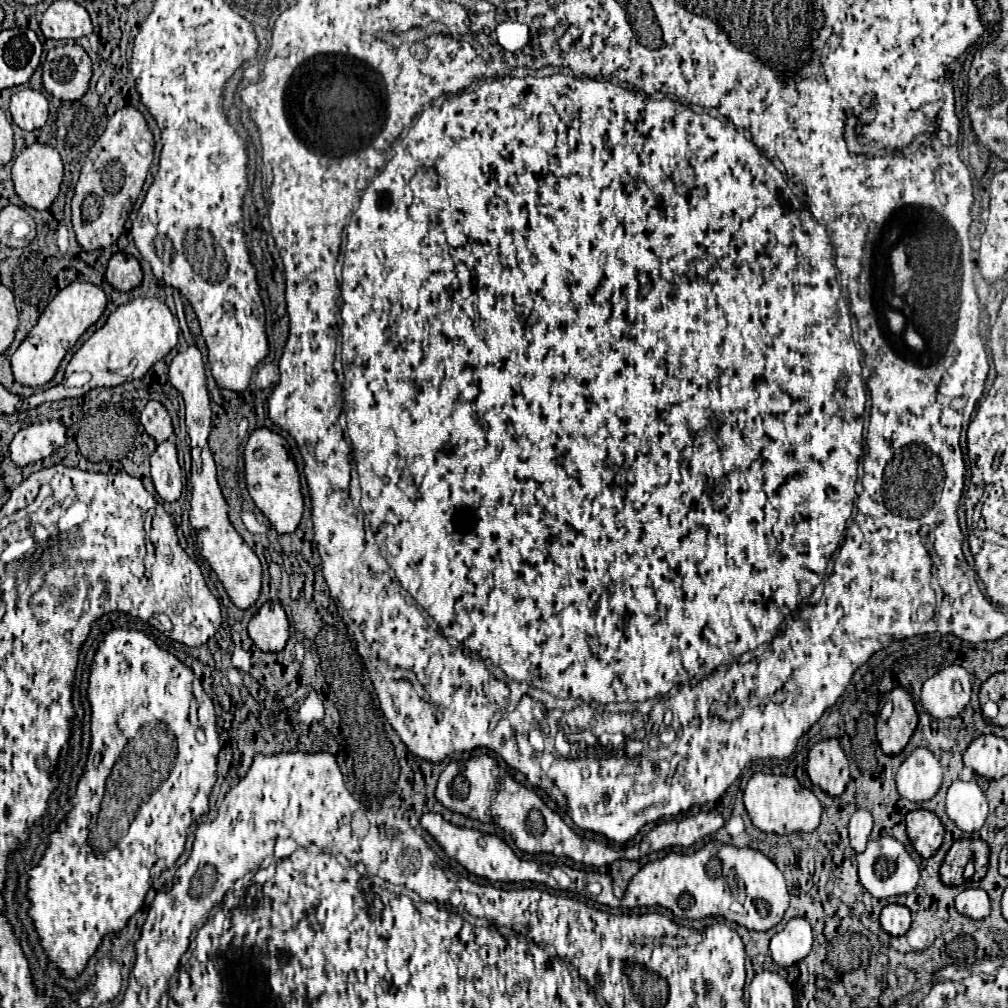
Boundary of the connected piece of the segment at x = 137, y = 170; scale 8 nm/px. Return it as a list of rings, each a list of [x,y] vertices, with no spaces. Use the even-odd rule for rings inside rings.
[[[134,107],[118,109],[110,117],[102,137],[90,149],[72,197],[72,225],[76,241],[86,253],[92,253],[96,249],[106,249],[120,237],[130,213],[128,209],[138,199],[146,173],[152,165],[154,157],[152,153],[154,153],[154,139],[146,125],[144,115]],[[88,195],[94,195],[100,203],[100,213],[94,219],[86,219],[82,215],[82,205]]]

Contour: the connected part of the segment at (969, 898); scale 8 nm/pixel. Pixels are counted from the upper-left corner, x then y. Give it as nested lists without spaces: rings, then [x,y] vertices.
[[[978,887],[964,889],[956,897],[956,909],[958,909],[958,913],[962,913],[970,919],[984,919],[990,913],[990,903],[988,903],[986,891],[978,889]]]

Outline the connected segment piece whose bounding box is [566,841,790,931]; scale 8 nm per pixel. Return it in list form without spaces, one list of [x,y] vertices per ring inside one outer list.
[[[710,841],[692,855],[670,853],[664,859],[646,863],[630,879],[622,899],[614,897],[610,875],[586,873],[568,867],[566,873],[572,879],[570,891],[574,893],[580,893],[592,881],[598,881],[602,885],[602,893],[596,897],[596,901],[608,907],[634,907],[632,899],[636,899],[638,905],[644,907],[662,905],[680,919],[724,917],[726,921],[744,925],[752,931],[768,931],[776,927],[782,921],[790,901],[782,871],[766,855],[756,849],[738,849],[720,841]]]

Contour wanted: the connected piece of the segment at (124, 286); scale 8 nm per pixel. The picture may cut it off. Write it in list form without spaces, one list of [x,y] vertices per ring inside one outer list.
[[[126,253],[112,255],[106,269],[106,281],[120,293],[136,289],[142,283],[140,263],[132,255],[126,255]]]

